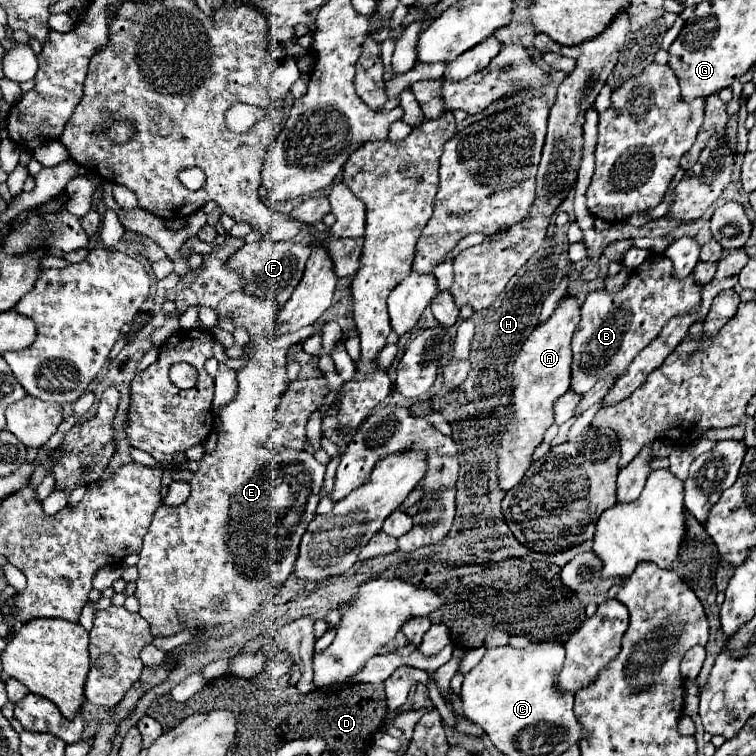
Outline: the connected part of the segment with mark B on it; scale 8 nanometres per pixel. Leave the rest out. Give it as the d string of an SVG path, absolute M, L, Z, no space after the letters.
M651 254L629 274L629 282L617 294L605 290L587 294L581 306L581 322L571 342L571 392L583 394L611 372L621 376L631 360L657 338L667 320L693 310L701 302L703 288L697 286L691 276L685 280L673 278L671 268L673 264L665 254Z

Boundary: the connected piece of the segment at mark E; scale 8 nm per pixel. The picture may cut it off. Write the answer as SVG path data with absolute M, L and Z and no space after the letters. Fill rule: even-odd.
M227 234L227 242L225 242L223 246L215 246L209 254L203 256L203 264L201 264L201 270L199 270L199 274L195 276L195 280L193 280L187 288L183 288L181 292L177 292L177 296L175 296L175 312L173 312L171 320L167 320L167 322L165 322L161 328L157 328L157 332L153 332L153 336L151 336L151 344L153 344L153 346L161 346L171 334L177 332L179 316L181 316L189 306L209 306L209 308L213 308L213 310L217 312L217 318L219 318L219 320L225 318L225 316L229 316L229 318L233 320L235 326L245 328L245 330L249 332L249 342L247 342L247 346L251 348L251 354L245 356L245 366L237 370L237 394L235 394L235 398L233 398L229 404L225 404L225 406L221 408L221 412L219 412L219 418L221 418L221 430L219 430L219 436L217 436L217 448L215 448L213 452L205 452L205 454L203 454L203 458L199 460L199 468L193 472L193 478L189 480L189 484L191 484L191 496L189 496L181 506L175 506L175 508L173 508L173 506L159 506L159 510L155 512L153 522L151 522L151 526L149 526L149 532L147 532L145 538L143 538L143 550L141 550L141 554L139 554L139 564L137 564L137 568L139 568L139 578L137 578L137 592L135 592L135 596L137 596L139 604L141 604L139 614L149 622L151 634L153 634L153 636L173 636L173 634L177 634L177 632L181 632L181 630L185 630L185 628L205 626L205 636L197 640L197 642L203 642L203 640L207 640L207 638L219 638L219 636L231 632L235 626L239 626L241 622L245 622L255 610L259 610L261 602L263 602L275 588L279 588L279 586L283 584L283 580L287 578L287 574L293 570L295 558L297 558L297 554L299 554L299 542L301 542L301 536L305 534L307 524L315 518L315 508L317 508L317 504L319 504L319 496L317 496L317 494L319 494L319 488L323 486L325 466L323 466L321 462L317 462L313 454L309 454L309 452L299 452L299 450L283 450L283 452L275 454L275 452L271 452L271 450L267 450L267 448L263 446L263 444L267 442L269 434L271 434L271 420L275 420L275 410L279 408L281 396L283 396L285 390L287 390L287 370L285 370L285 366L287 366L287 360L285 360L287 350L289 350L293 344L297 344L297 342L301 342L301 340L310 337L312 330L311 326L303 327L298 331L289 334L277 334L277 332L275 332L275 322L277 322L277 314L279 314L279 308L281 308L281 306L277 304L275 298L259 298L259 296L249 296L249 294L243 292L243 278L241 278L241 274L237 274L235 270L231 270L231 268L227 266L229 258L235 254L235 250L239 250L239 238Z

